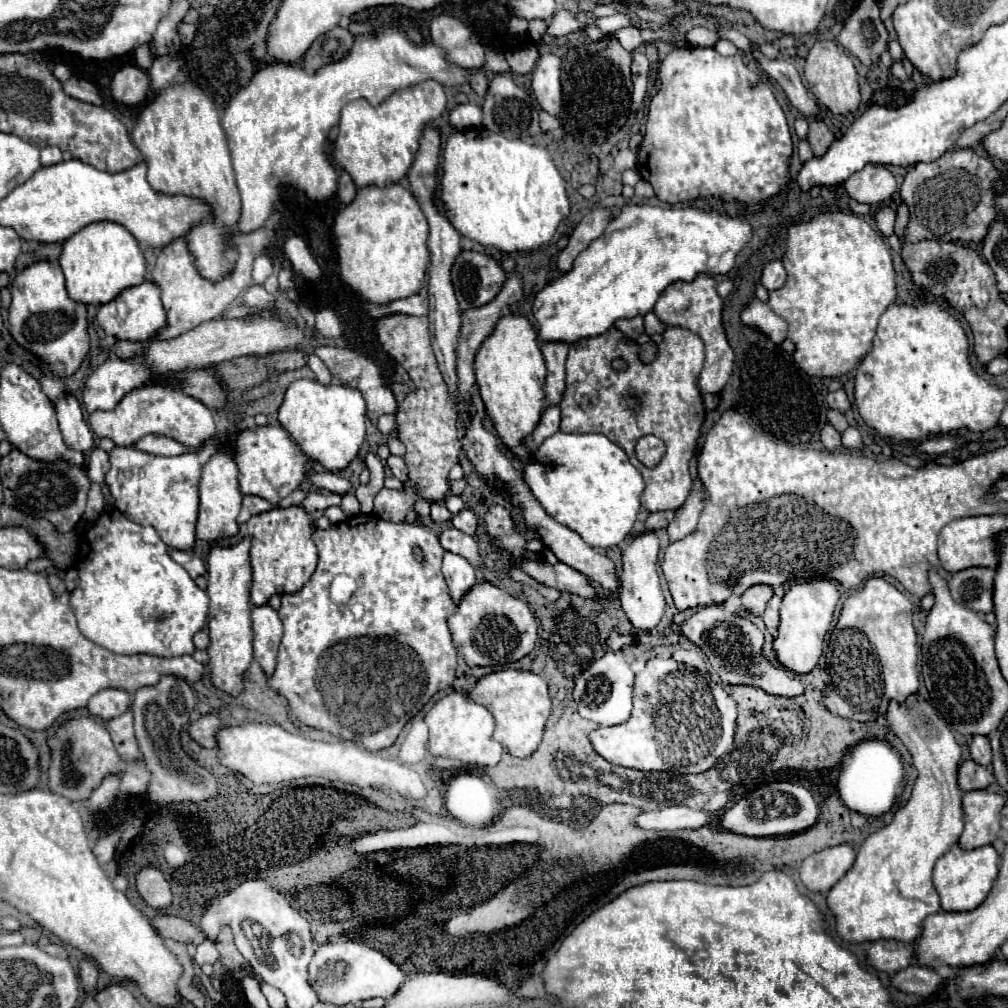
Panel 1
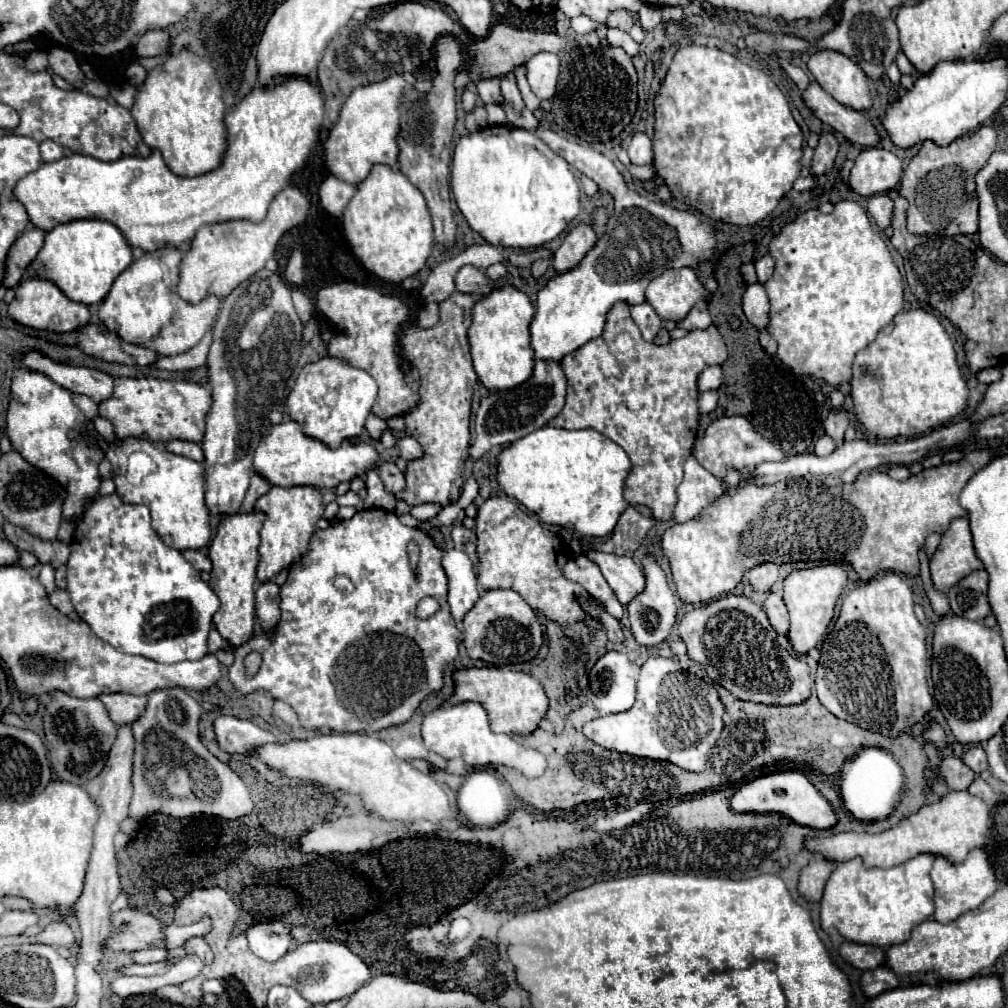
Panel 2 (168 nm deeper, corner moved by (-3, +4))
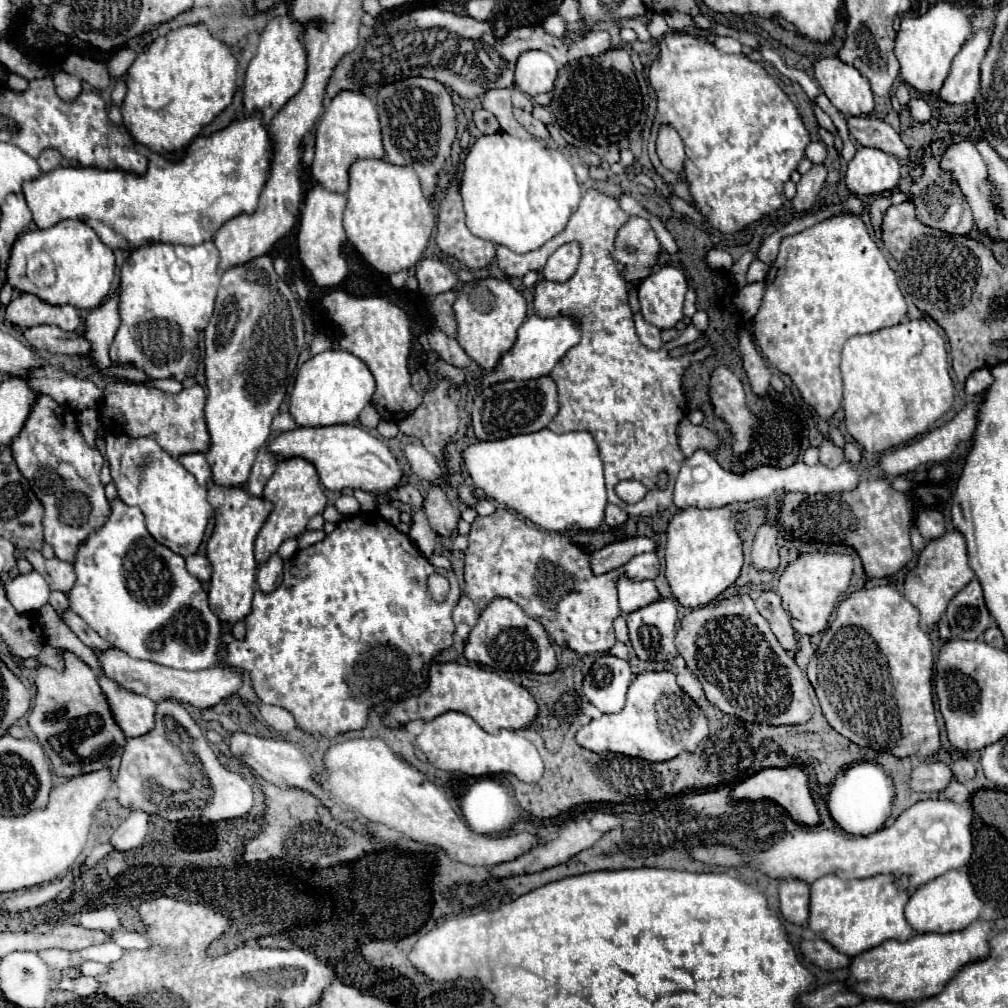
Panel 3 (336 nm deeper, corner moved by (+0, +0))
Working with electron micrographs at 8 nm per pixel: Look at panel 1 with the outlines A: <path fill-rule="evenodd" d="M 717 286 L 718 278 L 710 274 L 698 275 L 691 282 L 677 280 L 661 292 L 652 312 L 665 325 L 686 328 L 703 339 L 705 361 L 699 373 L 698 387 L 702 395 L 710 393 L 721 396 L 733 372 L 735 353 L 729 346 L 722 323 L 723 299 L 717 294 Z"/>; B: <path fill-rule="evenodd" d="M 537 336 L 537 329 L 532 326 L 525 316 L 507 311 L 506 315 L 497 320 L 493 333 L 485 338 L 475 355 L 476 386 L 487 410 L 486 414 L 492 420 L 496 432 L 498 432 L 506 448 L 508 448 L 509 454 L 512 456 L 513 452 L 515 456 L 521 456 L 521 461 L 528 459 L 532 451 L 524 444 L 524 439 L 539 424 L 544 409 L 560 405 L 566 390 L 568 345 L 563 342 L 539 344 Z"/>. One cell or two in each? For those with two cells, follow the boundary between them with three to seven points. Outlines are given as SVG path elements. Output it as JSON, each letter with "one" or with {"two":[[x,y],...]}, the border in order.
{"A":"one","B":{"two":[[539,344],[546,368],[544,376],[544,405],[546,407]]}}

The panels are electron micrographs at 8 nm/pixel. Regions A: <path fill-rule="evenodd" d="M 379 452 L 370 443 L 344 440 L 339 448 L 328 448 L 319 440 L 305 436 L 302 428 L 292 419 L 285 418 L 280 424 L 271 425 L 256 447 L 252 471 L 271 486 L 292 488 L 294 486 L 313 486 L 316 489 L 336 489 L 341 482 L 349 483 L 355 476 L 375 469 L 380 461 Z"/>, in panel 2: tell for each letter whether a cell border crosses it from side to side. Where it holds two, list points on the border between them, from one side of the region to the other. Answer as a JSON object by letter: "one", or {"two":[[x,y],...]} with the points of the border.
{"A":"one"}

